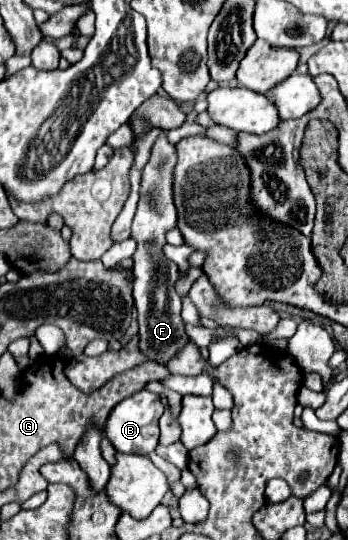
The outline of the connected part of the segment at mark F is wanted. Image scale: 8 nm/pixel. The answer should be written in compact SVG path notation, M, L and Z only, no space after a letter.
M165 131L153 145L151 159L143 169L141 181L141 199L133 219L131 237L137 241L137 251L133 255L133 299L139 319L139 349L149 361L157 361L167 367L167 363L177 357L177 353L191 343L189 335L183 329L181 319L181 299L175 293L175 277L179 267L173 261L167 261L161 253L165 245L165 233L175 227L177 213L171 197L171 169L175 167L175 147L167 141Z

